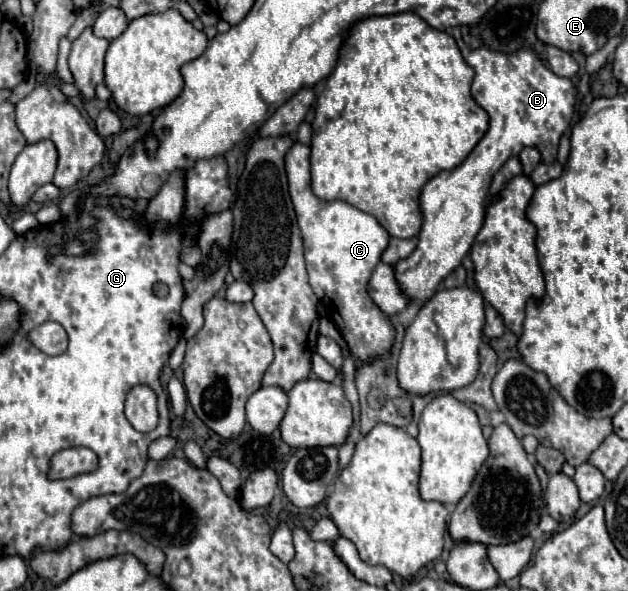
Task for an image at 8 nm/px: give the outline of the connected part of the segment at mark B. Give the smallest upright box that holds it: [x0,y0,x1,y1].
[395,47,577,303]

